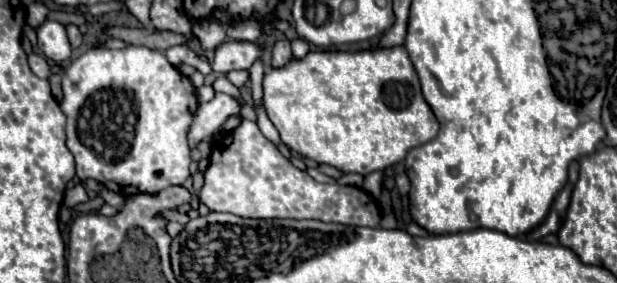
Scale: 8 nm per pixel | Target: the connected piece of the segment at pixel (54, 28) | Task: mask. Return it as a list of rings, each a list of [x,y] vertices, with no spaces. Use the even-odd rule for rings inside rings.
[[[46,20],[38,30],[38,46],[42,54],[52,62],[66,62],[72,54],[70,42],[66,38],[66,28],[58,22]]]

